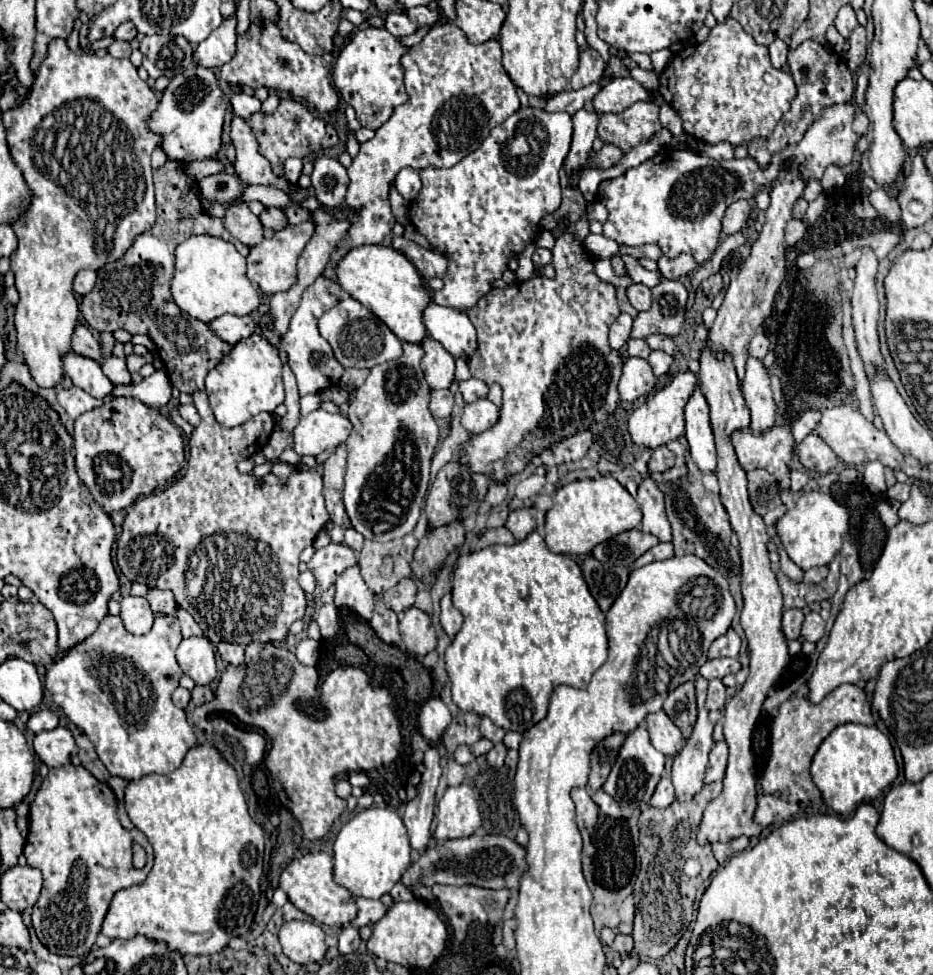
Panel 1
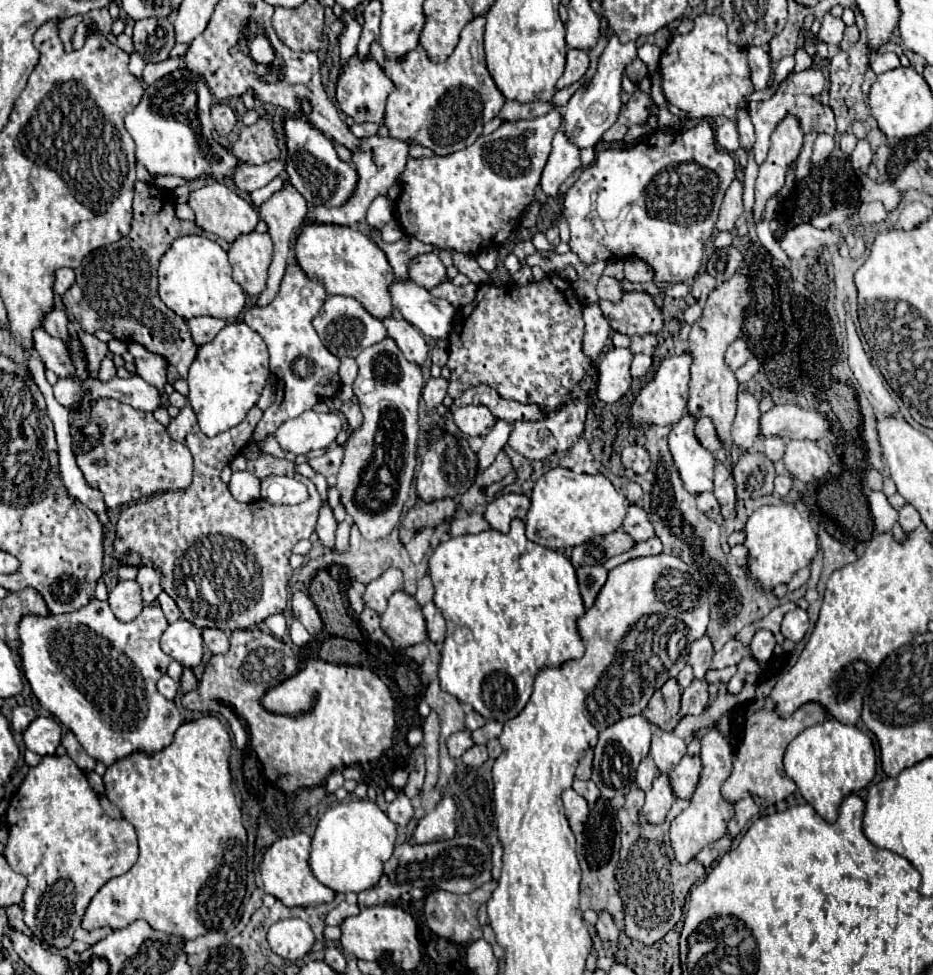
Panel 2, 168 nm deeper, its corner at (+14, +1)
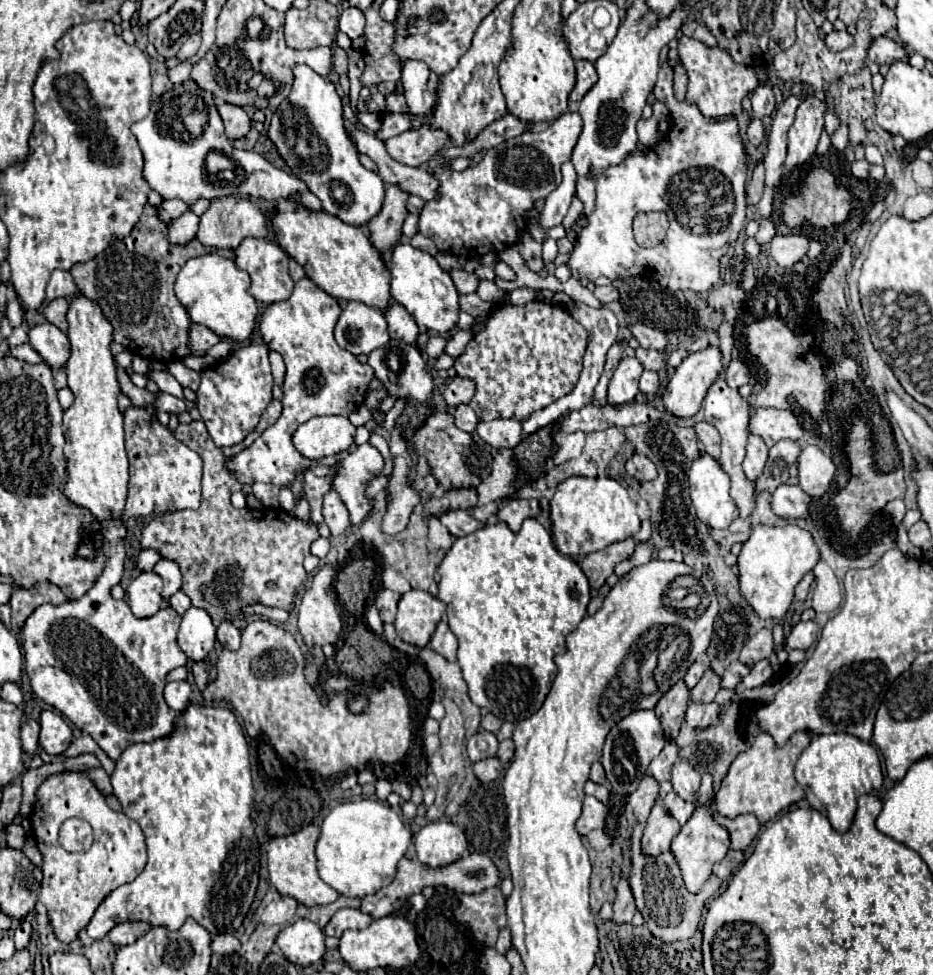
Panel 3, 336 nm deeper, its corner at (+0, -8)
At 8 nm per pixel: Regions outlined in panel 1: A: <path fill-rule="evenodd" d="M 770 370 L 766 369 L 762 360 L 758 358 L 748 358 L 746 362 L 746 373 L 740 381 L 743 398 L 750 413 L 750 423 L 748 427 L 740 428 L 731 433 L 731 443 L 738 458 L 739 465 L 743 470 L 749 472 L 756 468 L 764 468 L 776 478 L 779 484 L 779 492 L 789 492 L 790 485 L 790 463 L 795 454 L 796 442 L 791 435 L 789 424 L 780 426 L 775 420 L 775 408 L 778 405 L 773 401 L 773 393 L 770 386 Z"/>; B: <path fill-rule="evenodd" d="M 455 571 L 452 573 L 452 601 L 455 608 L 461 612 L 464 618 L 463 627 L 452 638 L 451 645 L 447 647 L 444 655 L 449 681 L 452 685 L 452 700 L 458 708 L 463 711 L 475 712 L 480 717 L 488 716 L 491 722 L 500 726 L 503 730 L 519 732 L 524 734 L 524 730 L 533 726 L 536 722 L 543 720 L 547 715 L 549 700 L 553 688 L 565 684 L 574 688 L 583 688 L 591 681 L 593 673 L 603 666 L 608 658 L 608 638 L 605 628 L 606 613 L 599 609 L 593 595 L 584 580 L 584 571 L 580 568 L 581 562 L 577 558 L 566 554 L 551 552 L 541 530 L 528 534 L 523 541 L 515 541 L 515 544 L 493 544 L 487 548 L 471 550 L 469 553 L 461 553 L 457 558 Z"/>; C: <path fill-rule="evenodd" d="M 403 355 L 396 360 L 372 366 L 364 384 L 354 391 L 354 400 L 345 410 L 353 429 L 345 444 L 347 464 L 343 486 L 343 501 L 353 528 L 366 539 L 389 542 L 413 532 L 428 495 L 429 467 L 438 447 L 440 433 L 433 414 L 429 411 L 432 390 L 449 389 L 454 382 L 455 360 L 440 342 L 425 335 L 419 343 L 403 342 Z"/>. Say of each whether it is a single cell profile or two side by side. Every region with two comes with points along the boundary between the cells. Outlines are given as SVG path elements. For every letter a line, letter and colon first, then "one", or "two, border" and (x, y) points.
A: two, border (778, 423), (760, 433), (752, 433), (747, 428)
B: one
C: two, border (419, 345), (423, 350), (419, 365), (423, 372), (424, 380), (432, 389)

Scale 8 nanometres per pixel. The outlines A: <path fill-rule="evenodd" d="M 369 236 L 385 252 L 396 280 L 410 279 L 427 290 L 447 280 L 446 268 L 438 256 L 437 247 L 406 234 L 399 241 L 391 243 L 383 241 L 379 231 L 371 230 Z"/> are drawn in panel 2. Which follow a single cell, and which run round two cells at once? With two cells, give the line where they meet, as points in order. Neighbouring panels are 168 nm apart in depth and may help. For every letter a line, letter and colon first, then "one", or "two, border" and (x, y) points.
A: two, border (437, 254), (434, 251), (417, 254), (408, 263), (408, 278)

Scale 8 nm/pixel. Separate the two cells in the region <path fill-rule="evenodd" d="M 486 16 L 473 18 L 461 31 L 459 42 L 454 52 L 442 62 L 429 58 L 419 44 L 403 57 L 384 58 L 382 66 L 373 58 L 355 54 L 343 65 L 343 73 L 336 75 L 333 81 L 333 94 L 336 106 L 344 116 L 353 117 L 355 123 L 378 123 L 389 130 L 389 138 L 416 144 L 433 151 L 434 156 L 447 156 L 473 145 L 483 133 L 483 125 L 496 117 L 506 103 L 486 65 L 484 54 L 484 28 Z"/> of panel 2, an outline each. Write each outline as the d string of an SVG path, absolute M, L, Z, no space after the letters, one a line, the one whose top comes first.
M486 16L467 23L457 47L445 61L432 61L421 44L403 57L384 58L382 69L394 83L380 123L389 130L389 138L427 147L434 156L452 155L477 141L483 133L483 125L496 117L506 103L487 70L485 24Z
M355 54L347 59L343 65L343 73L336 75L337 83L333 81L333 94L336 106L344 116L353 117L355 123L381 123L385 116L386 99L393 91L394 83L385 75L382 66L373 58L366 55L365 58Z

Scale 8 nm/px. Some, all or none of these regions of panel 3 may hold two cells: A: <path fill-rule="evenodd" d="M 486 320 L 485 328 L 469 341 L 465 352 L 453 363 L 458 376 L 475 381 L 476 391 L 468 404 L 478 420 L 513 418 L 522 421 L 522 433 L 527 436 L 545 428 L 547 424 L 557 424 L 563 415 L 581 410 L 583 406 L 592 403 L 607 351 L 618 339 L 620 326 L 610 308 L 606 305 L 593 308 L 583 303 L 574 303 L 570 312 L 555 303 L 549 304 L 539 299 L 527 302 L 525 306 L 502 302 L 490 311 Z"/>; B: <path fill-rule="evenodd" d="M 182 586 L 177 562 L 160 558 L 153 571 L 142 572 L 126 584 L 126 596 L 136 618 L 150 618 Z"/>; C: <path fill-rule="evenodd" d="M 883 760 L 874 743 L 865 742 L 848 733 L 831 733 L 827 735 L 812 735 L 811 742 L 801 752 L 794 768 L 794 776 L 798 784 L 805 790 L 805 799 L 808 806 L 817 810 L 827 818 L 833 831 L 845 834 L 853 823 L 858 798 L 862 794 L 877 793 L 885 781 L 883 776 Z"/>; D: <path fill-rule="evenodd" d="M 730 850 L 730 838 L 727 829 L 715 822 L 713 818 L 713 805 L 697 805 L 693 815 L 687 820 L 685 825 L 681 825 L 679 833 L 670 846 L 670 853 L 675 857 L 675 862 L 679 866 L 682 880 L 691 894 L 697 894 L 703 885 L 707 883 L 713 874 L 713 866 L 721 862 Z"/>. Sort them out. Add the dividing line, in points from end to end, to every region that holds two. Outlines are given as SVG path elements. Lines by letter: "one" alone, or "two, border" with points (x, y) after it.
A: two, border (571, 312), (571, 316), (587, 335), (579, 377), (572, 390), (531, 413), (522, 421)
B: two, border (153, 571), (161, 579), (161, 594), (165, 601)
C: one
D: one

